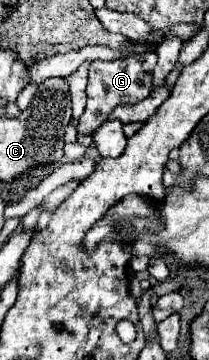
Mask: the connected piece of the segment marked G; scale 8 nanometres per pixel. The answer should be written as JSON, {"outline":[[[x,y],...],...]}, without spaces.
{"outline":[[[145,52],[145,54],[133,54],[125,58],[117,58],[111,62],[95,60],[89,66],[89,84],[87,84],[87,106],[85,112],[79,118],[77,132],[79,134],[91,134],[95,126],[101,126],[111,110],[119,104],[135,104],[145,100],[151,90],[153,90],[153,68],[157,64],[157,54],[155,52]]]}

